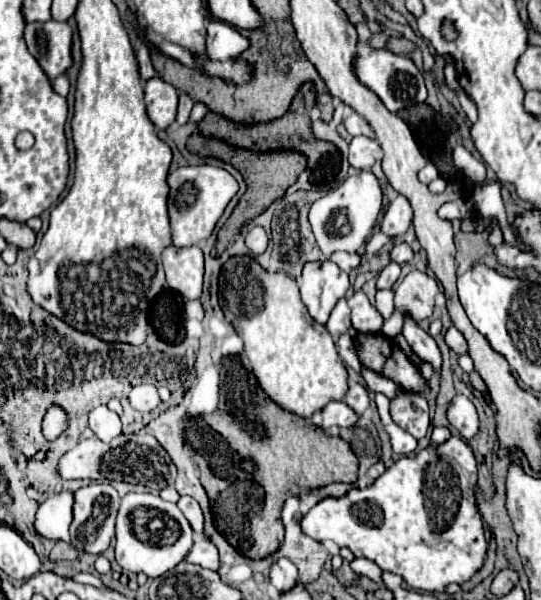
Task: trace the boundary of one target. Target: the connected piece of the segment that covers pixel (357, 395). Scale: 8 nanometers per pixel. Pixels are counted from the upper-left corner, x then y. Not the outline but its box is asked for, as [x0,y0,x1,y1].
[343,384,369,414]

